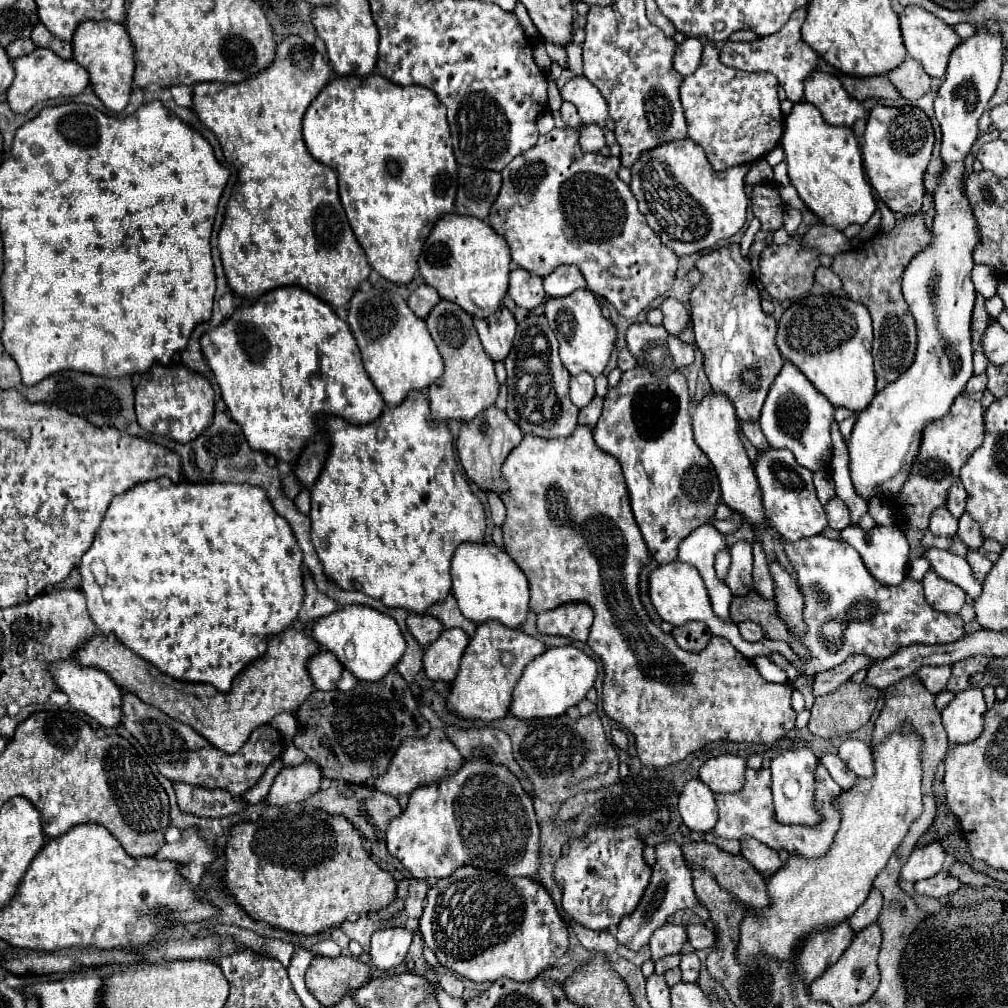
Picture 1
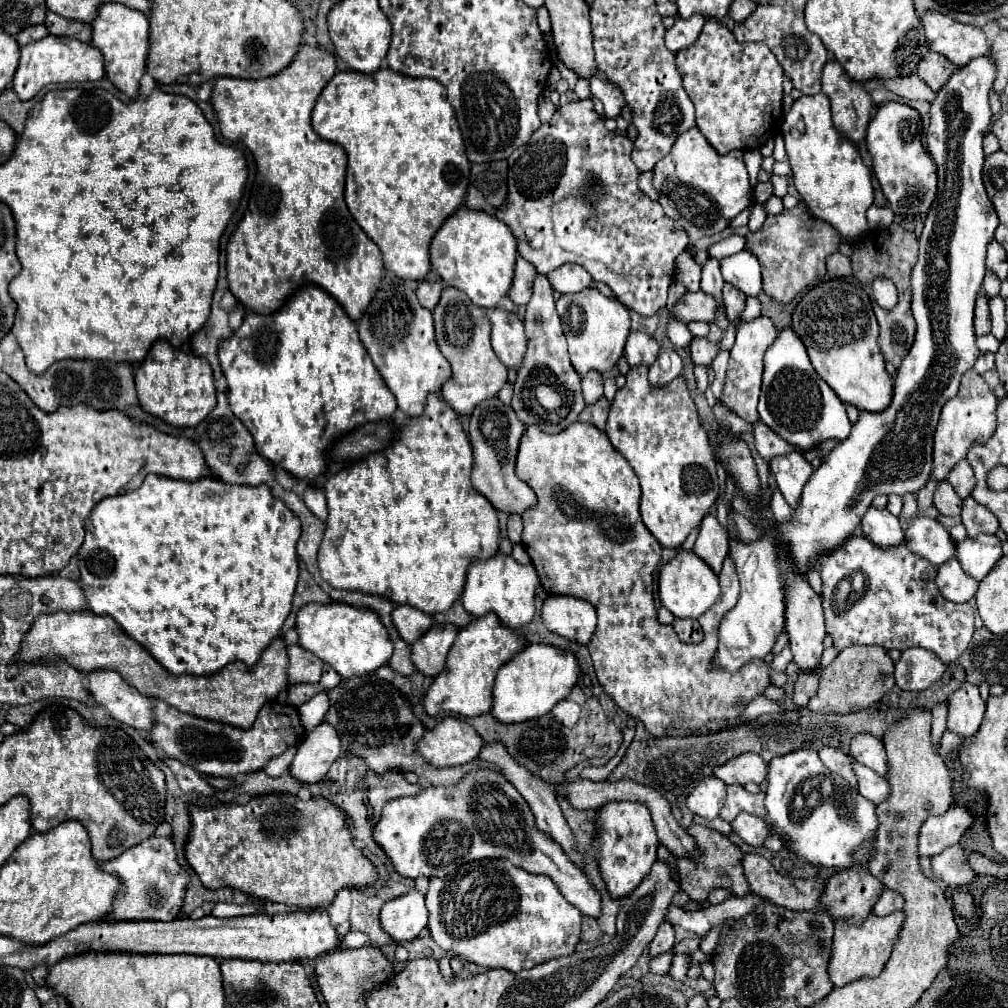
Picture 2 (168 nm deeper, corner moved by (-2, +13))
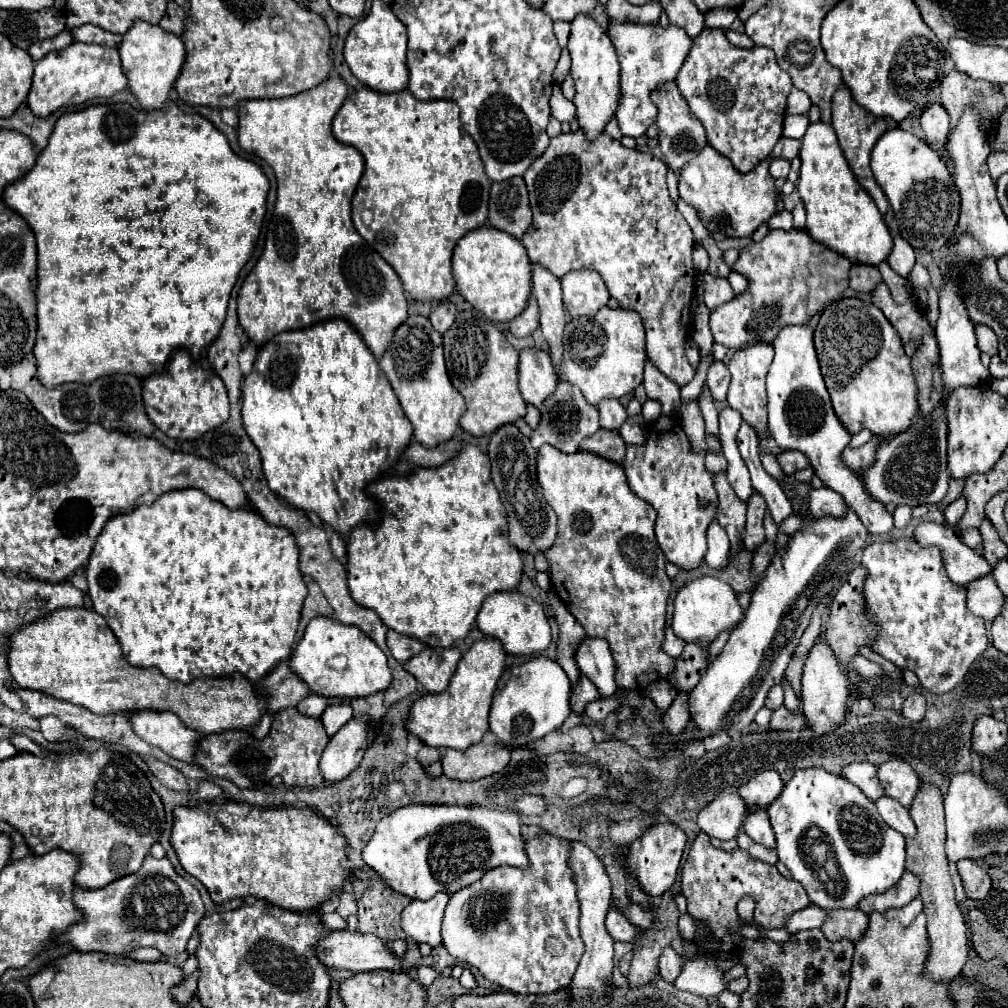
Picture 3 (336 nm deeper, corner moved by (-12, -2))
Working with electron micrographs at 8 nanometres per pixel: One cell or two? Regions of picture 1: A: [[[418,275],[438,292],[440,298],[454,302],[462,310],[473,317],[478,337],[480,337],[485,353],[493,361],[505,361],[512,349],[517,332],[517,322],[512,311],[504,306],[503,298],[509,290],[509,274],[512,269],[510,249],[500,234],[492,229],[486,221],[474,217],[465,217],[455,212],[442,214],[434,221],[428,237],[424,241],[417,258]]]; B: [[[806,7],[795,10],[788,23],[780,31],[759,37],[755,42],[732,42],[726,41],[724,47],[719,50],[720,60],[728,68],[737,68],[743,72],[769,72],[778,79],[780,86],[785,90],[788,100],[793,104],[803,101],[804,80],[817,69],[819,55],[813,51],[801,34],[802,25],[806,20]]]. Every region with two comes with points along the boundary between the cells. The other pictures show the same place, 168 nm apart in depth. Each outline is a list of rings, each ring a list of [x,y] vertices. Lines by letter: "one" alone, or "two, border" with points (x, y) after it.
A: two, border (502, 302), (489, 315), (473, 317)
B: one

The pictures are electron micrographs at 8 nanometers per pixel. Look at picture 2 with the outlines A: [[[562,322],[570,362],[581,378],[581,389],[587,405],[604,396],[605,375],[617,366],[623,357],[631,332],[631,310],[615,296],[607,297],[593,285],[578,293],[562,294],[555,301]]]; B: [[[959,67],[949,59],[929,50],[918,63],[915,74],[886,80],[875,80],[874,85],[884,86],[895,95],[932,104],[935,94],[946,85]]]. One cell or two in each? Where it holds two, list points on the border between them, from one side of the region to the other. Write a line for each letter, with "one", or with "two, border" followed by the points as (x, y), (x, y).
A: two, border (580, 377), (590, 370), (596, 370), (604, 377)
B: two, border (914, 74), (925, 84), (935, 93)

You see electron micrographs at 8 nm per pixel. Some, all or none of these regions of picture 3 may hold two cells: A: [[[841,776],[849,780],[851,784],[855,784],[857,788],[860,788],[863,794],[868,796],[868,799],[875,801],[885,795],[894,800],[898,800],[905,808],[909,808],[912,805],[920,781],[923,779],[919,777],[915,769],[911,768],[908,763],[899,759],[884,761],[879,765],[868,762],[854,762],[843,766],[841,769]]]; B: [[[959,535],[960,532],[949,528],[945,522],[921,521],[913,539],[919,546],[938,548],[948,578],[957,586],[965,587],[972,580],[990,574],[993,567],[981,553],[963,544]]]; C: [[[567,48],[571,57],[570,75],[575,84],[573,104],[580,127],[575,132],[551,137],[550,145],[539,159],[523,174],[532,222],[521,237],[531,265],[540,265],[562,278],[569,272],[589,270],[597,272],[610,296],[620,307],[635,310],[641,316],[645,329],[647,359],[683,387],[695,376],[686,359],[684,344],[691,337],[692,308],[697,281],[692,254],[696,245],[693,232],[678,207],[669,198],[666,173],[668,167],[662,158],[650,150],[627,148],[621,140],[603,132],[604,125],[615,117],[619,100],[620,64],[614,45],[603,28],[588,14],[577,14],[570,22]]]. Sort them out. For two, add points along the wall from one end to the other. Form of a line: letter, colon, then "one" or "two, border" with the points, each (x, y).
A: two, border (877, 765), (877, 780), (885, 794)
B: one
C: two, border (579, 128), (589, 138), (595, 137), (602, 132)

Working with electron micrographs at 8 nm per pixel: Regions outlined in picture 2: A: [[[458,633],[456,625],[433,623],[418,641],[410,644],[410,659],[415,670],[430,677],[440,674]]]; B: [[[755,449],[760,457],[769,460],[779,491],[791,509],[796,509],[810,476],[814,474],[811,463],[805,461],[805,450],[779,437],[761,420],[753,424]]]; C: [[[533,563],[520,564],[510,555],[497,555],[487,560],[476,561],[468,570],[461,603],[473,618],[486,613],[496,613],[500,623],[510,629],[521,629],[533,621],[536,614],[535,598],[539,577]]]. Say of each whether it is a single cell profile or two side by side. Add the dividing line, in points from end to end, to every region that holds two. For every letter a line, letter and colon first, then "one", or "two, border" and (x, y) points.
A: one
B: two, border (801, 454), (794, 450), (786, 454), (773, 456), (769, 460)
C: one

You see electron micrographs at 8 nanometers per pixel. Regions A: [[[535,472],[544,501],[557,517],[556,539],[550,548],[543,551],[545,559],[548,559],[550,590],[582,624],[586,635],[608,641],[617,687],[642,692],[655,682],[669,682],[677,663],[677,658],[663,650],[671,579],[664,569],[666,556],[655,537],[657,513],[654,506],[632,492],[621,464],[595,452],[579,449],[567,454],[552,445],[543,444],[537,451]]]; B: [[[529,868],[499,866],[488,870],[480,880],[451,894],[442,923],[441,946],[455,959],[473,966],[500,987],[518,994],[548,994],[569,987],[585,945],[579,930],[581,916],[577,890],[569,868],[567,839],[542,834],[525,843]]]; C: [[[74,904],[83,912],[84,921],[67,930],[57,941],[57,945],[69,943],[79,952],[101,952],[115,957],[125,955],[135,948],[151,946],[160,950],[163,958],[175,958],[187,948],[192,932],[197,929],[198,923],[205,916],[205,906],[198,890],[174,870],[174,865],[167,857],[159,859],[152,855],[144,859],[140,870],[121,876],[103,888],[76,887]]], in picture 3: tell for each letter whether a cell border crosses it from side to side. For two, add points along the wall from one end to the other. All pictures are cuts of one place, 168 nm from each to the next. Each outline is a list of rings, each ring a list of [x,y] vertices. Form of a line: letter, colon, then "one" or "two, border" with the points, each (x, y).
A: one
B: one
C: one

